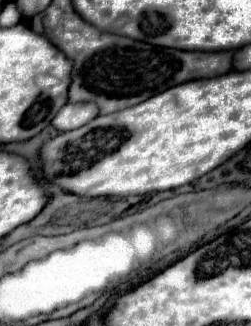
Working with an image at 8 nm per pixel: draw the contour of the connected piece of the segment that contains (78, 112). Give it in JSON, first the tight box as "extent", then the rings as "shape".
{"extent":[52,103,98,131],"shape":[[[66,103],[58,111],[58,115],[52,119],[52,125],[58,131],[70,131],[70,129],[82,127],[82,123],[88,123],[96,115],[98,115],[98,111],[94,111],[94,107],[90,107],[90,103]]]}

